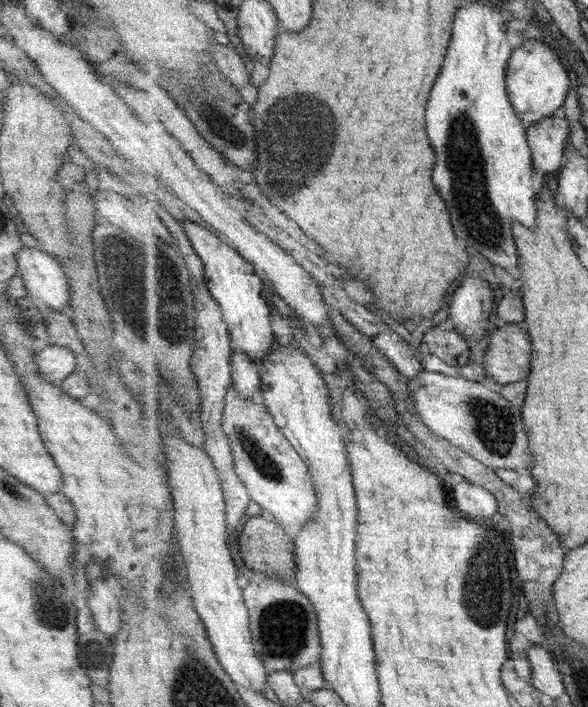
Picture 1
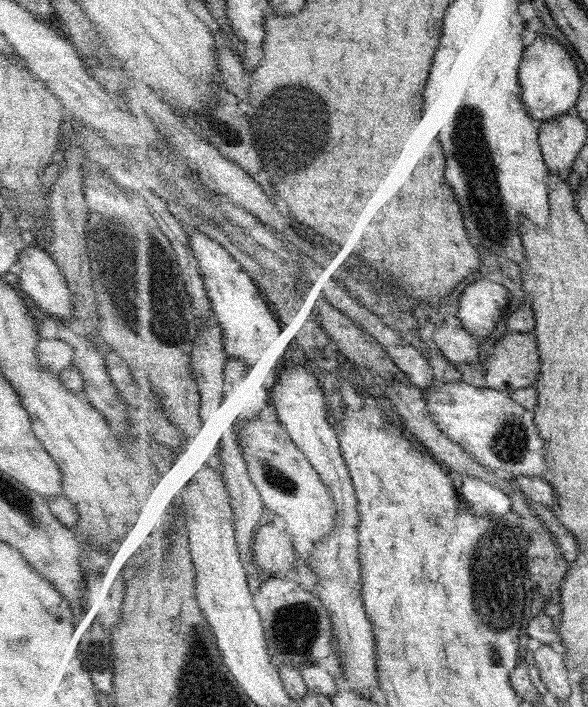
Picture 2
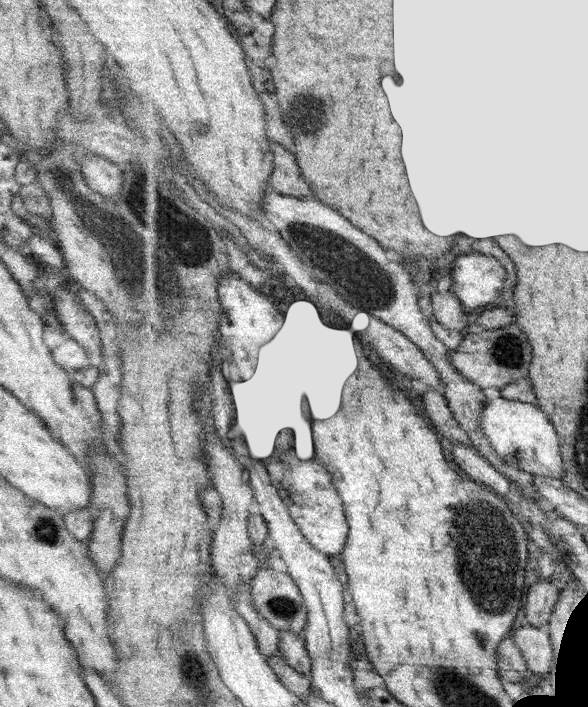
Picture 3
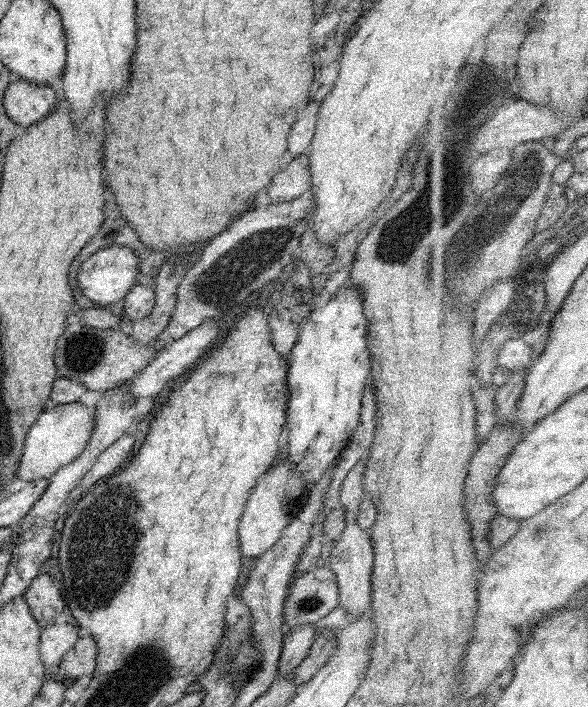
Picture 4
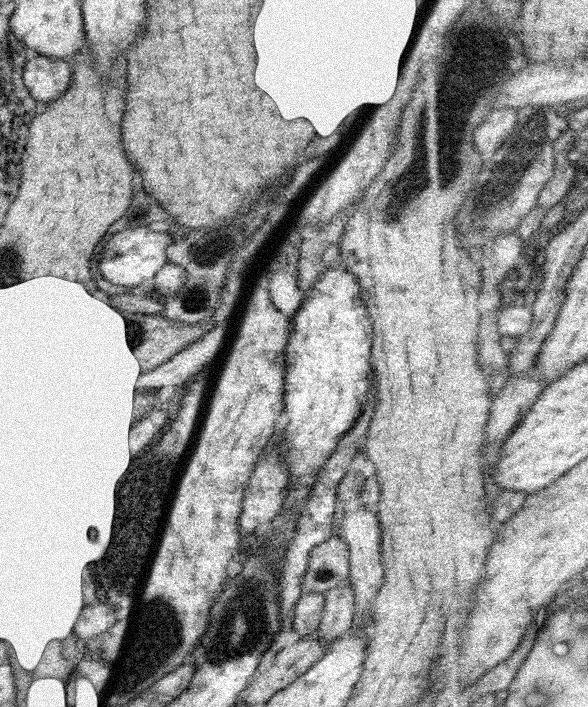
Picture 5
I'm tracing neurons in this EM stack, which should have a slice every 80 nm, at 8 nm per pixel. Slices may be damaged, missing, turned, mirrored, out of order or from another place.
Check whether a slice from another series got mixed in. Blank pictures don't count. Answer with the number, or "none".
none

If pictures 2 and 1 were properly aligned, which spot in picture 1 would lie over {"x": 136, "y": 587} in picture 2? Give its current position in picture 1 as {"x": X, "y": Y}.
{"x": 132, "y": 585}

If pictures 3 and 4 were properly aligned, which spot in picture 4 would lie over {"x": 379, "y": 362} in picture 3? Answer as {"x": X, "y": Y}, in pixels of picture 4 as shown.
{"x": 208, "y": 362}

